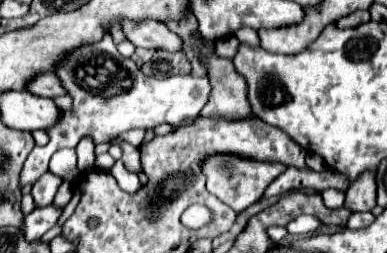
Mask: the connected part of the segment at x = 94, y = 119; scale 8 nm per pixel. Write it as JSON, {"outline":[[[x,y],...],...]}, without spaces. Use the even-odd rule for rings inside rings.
{"outline":[[[104,26],[104,38],[100,42],[94,44],[86,44],[80,46],[72,52],[68,52],[56,66],[54,66],[54,74],[60,78],[66,94],[72,96],[72,108],[70,110],[62,110],[60,118],[54,126],[46,128],[50,142],[46,146],[36,146],[22,170],[20,182],[24,184],[34,184],[36,178],[40,178],[40,174],[48,172],[48,162],[52,158],[52,154],[60,148],[76,148],[76,144],[84,138],[90,136],[94,140],[94,144],[102,144],[102,142],[112,142],[114,138],[118,138],[120,134],[132,130],[132,128],[154,128],[162,122],[174,126],[180,124],[180,120],[184,118],[196,118],[200,114],[200,110],[204,108],[204,104],[208,102],[208,94],[210,94],[210,82],[208,76],[204,78],[194,78],[194,76],[170,76],[164,80],[152,78],[152,76],[144,76],[140,72],[140,68],[134,64],[134,60],[124,58],[122,54],[116,52],[116,44],[112,40],[112,34],[108,34],[108,28]]]}

